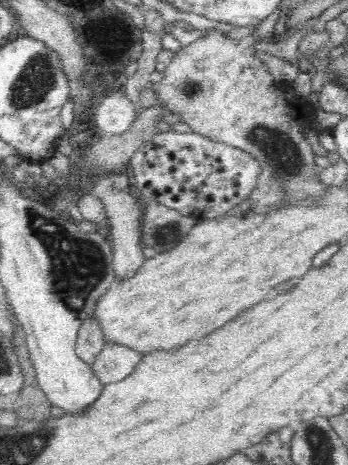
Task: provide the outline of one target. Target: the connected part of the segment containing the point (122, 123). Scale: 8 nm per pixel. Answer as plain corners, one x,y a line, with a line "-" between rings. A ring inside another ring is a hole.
121,85
104,96
93,118
100,135
118,136
132,128
137,119
136,116
138,116
138,110
134,108
130,96

